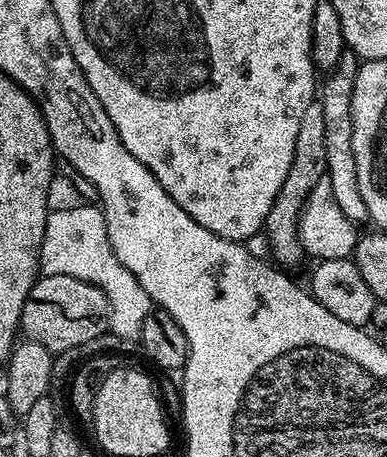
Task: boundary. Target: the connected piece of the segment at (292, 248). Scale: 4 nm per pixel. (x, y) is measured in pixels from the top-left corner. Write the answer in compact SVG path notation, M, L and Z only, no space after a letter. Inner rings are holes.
M314 99L310 107L306 107L306 115L302 115L302 124L298 126L298 143L294 145L294 159L290 163L290 171L286 171L286 183L282 183L282 191L274 199L274 207L270 207L270 215L266 215L263 232L268 234L272 248L271 260L277 266L289 267L305 260L306 254L300 242L300 216L304 204L310 199L310 191L318 187L318 183L326 176L326 118L322 115L319 100Z

